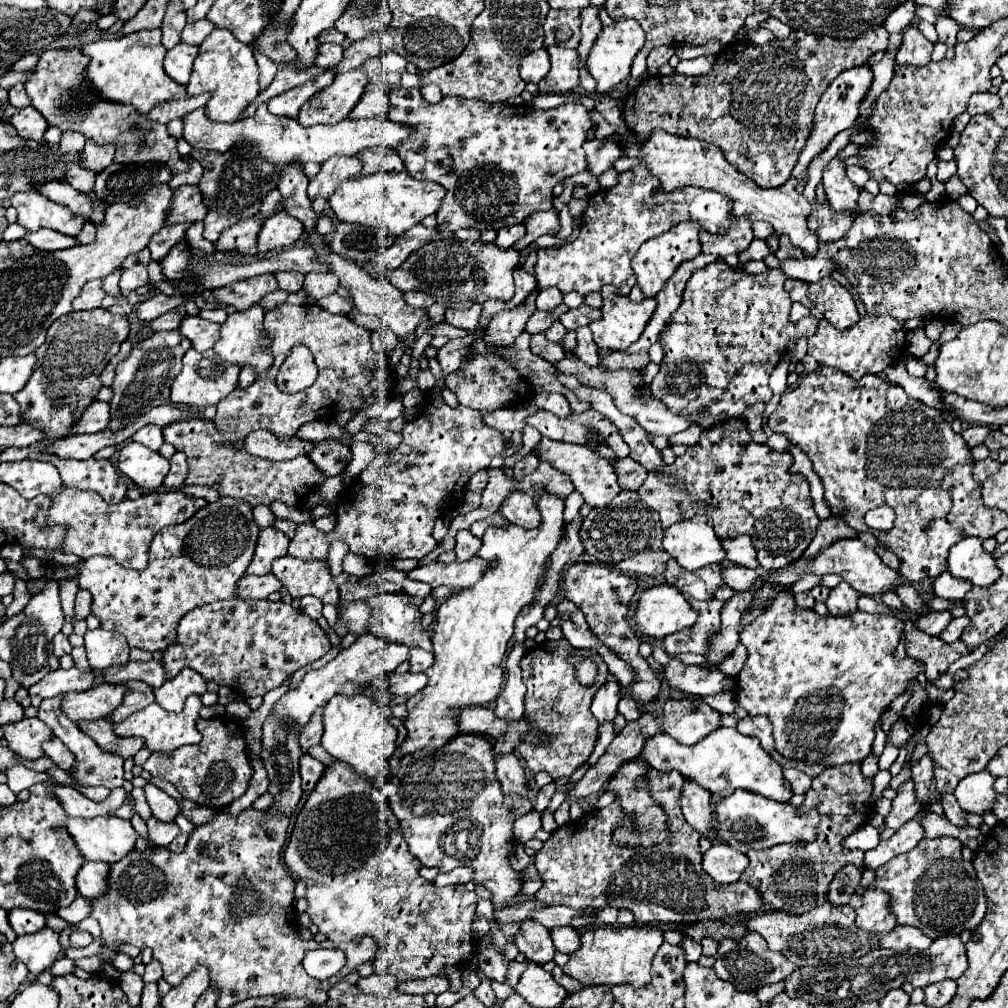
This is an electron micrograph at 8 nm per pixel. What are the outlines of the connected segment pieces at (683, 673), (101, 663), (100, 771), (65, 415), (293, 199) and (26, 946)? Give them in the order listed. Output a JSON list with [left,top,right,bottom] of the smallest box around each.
[[662,657,736,696],[84,628,130,670],[38,696,124,790],[14,308,130,432],[278,162,318,230],[12,928,62,974]]

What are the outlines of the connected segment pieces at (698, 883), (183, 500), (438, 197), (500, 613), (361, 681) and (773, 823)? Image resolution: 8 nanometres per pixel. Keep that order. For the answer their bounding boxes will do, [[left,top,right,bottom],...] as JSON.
[[534,770,762,930],[48,488,206,570],[328,170,446,236],[400,486,564,756],[274,632,410,726],[714,790,820,854]]

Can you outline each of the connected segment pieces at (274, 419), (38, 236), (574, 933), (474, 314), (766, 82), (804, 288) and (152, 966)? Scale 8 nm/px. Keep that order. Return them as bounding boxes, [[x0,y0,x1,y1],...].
[[214,304,386,450],[24,230,78,250],[552,926,580,954],[444,304,482,330],[624,26,888,188],[784,280,814,308],[144,958,162,982]]

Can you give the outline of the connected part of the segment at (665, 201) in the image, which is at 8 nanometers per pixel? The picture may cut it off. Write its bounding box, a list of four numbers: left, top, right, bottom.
[536,166,732,296]

